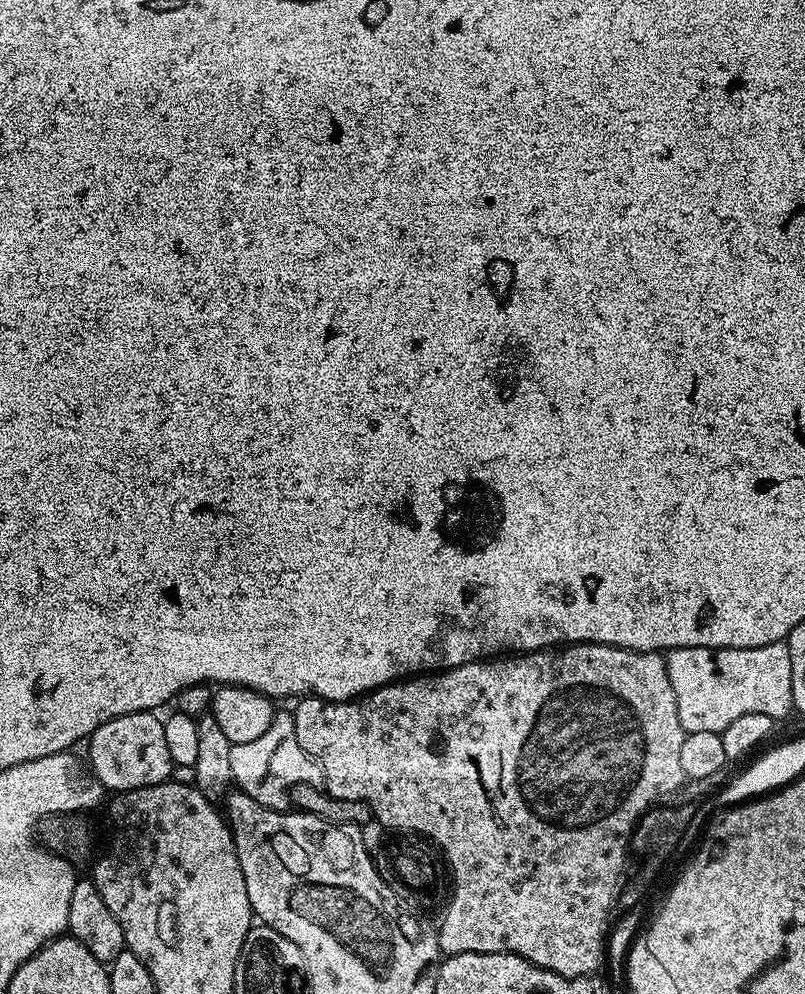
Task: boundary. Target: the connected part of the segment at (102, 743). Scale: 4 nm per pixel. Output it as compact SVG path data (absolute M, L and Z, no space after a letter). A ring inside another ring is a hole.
M155 711L122 714L118 718L110 718L110 722L102 722L102 726L88 737L87 767L109 793L119 794L163 784L171 777L174 765L170 749L166 747L164 720L156 716L159 715Z

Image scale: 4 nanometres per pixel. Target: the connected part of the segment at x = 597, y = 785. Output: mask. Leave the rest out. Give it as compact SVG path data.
M569 644L539 652L504 654L499 658L489 658L474 664L463 664L457 668L431 674L416 674L411 678L401 678L395 684L386 684L383 688L374 688L371 692L354 700L323 700L317 696L306 696L297 699L295 704L296 708L291 709L291 714L294 718L294 734L298 734L298 746L302 746L302 750L306 750L309 758L315 760L316 765L322 769L324 773L322 787L329 796L343 800L366 802L372 808L373 817L377 822L383 824L385 829L401 828L404 832L421 832L422 835L429 836L437 844L435 847L442 853L443 859L450 869L450 899L443 909L443 911L445 910L444 921L438 924L438 948L441 948L441 953L444 956L470 954L471 952L509 952L526 958L534 966L545 968L554 974L562 974L563 976L591 976L601 971L599 969L600 963L605 963L606 960L606 941L610 935L610 921L613 919L612 907L617 907L620 889L626 880L624 863L630 860L632 832L649 808L667 801L669 799L667 796L671 792L672 795L679 793L681 785L686 780L682 774L682 766L678 763L682 758L682 742L686 733L682 722L678 722L678 702L674 702L674 686L670 686L668 662L661 653L631 652L629 648L615 648L609 644Z

